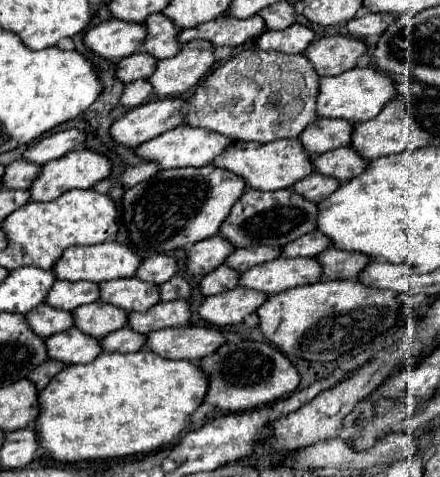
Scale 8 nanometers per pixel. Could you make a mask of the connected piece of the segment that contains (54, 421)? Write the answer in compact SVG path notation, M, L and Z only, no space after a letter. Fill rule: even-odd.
M148 351L128 355L102 353L92 363L68 365L38 393L40 413L34 421L40 449L54 461L108 461L138 453L152 453L164 445L174 443L186 427L188 415L202 403L206 393L206 375L190 361L172 361L156 357Z

